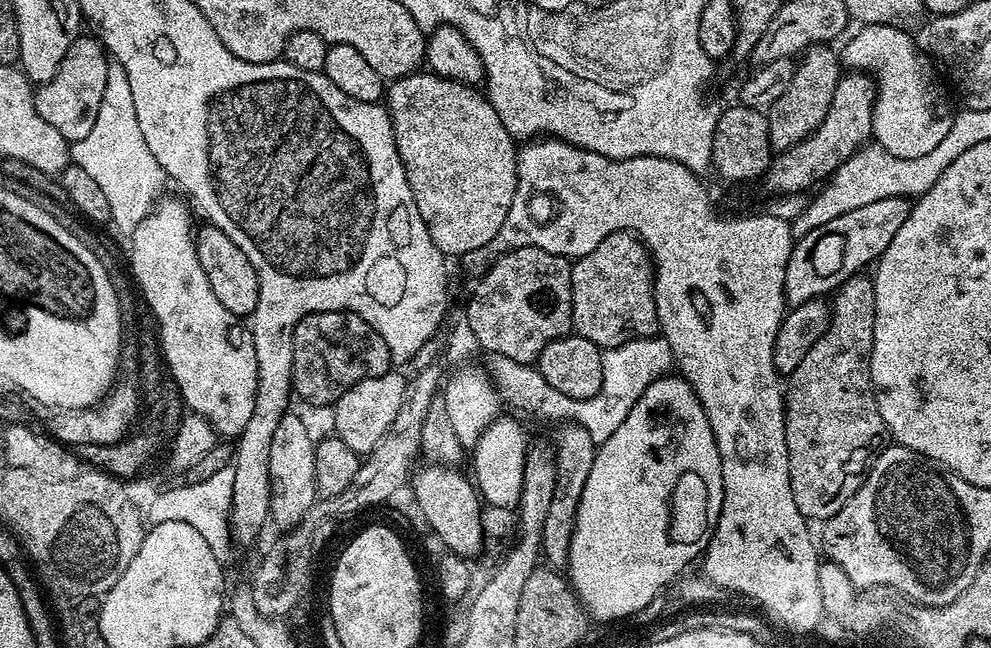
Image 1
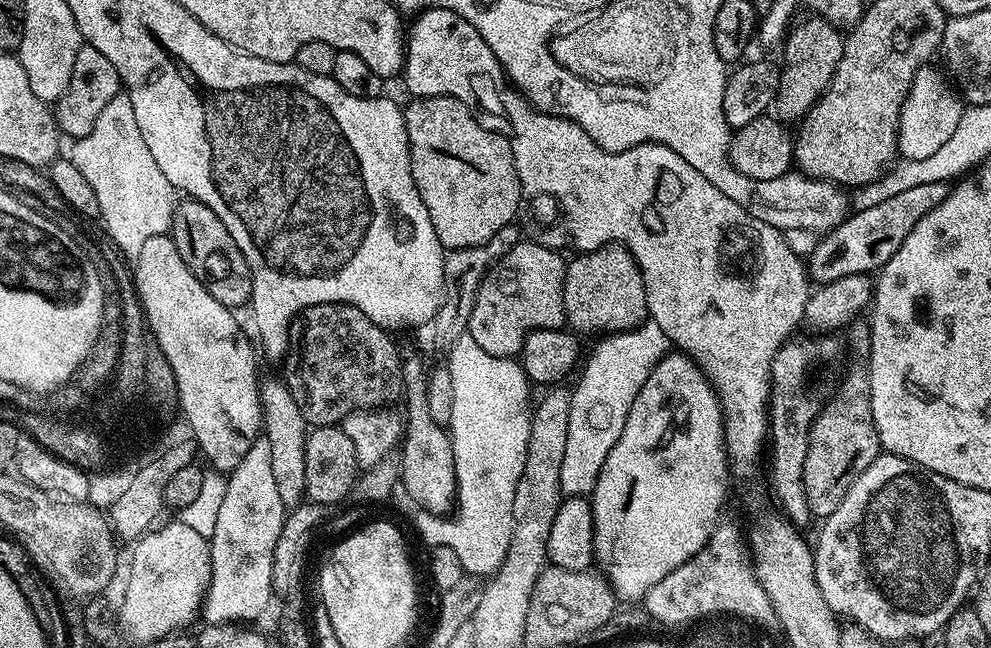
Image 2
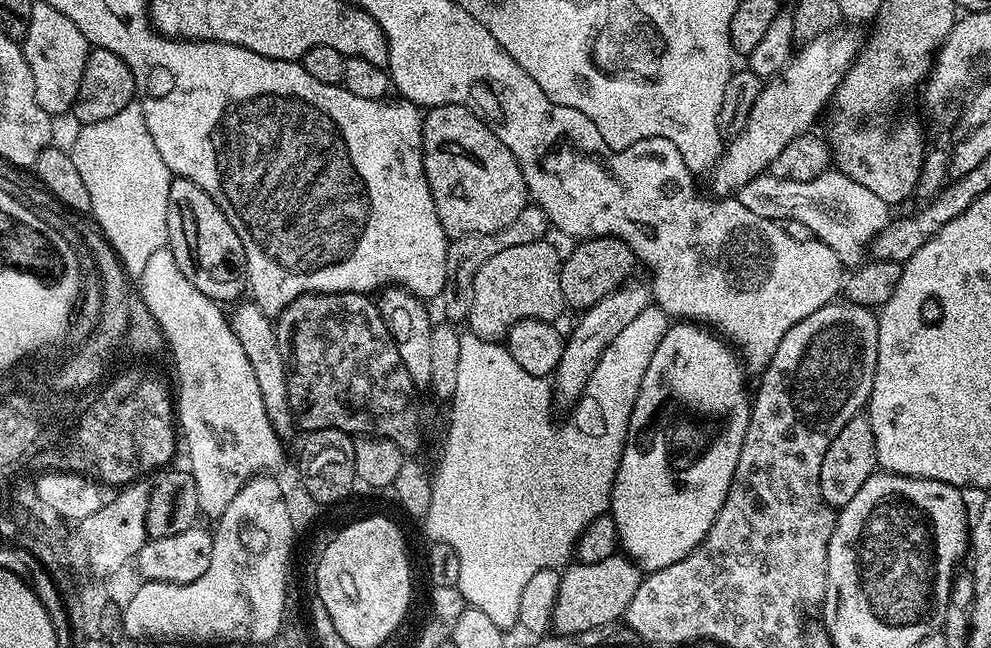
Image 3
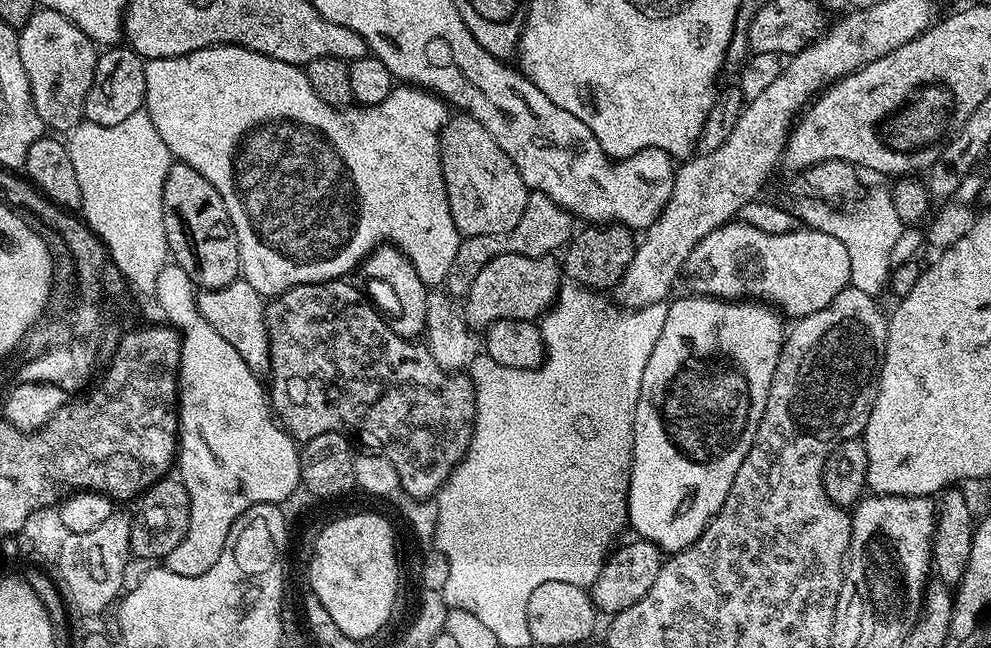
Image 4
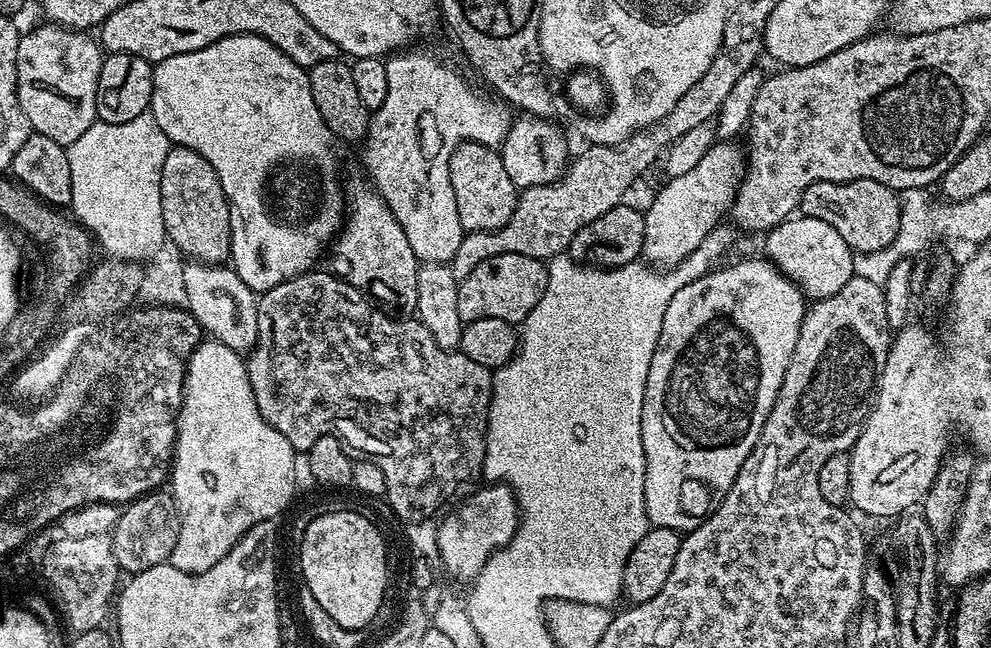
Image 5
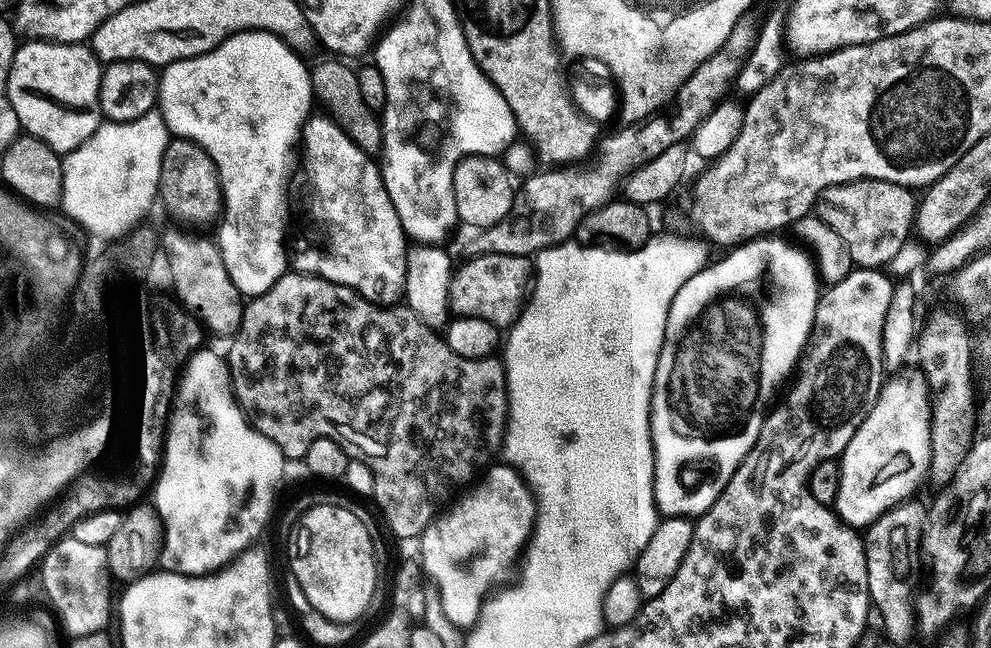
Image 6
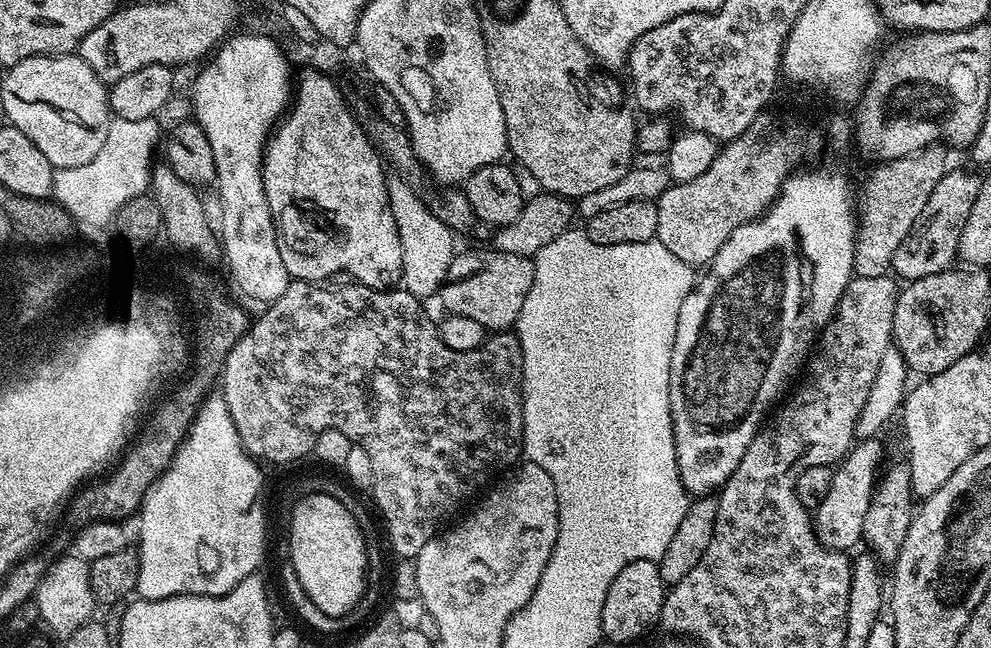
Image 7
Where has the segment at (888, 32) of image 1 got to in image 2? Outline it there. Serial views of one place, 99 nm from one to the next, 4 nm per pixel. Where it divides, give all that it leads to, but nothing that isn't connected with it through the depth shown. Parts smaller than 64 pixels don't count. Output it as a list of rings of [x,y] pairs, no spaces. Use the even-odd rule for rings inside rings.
[[[933,66],[920,68],[900,111],[897,151],[903,159],[924,160],[935,154],[954,133],[966,107],[945,71]]]

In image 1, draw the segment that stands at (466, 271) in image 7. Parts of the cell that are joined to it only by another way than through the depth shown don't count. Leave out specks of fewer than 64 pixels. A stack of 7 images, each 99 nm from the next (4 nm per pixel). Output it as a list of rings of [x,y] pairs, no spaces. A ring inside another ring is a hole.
[[[534,247],[513,248],[493,260],[492,269],[468,300],[468,325],[484,352],[532,364],[539,361],[547,344],[573,331],[573,261]]]

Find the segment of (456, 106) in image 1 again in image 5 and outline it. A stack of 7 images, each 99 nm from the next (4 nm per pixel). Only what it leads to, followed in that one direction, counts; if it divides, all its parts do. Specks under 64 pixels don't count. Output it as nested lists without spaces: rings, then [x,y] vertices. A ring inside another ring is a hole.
[[[473,140],[458,145],[450,158],[450,186],[454,186],[454,202],[458,202],[458,218],[465,232],[493,232],[510,222],[518,189],[510,182],[510,174],[506,174],[506,166],[495,147]]]

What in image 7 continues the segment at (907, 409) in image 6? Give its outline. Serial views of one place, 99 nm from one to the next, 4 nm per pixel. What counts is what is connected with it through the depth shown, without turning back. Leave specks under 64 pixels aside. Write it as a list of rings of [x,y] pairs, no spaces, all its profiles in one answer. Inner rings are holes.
[[[876,438],[859,441],[848,455],[835,465],[826,499],[822,506],[814,510],[816,537],[824,543],[825,548],[833,548],[835,552],[848,552],[856,543],[861,543],[866,510],[870,510],[870,498],[872,491],[876,489],[878,473],[882,468],[880,459],[884,456],[884,448],[879,442]]]

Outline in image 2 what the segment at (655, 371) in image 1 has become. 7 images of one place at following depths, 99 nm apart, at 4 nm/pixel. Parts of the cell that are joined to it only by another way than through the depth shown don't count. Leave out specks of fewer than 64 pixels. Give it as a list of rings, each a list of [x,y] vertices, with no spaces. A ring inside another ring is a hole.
[[[651,322],[640,324],[628,332],[613,332],[601,340],[604,341],[593,350],[588,365],[587,360],[583,365],[584,377],[580,385],[571,393],[569,441],[562,459],[560,480],[560,490],[565,497],[587,497],[596,487],[602,462],[606,462],[606,454],[614,450],[614,442],[618,442],[622,426],[626,426],[626,414],[630,414],[638,390],[642,390],[654,366],[658,366],[660,359],[670,351],[670,341],[662,326]],[[576,448],[580,448],[580,452],[576,452]],[[584,448],[592,448],[592,452],[584,452]],[[572,456],[576,456],[576,464],[572,464]],[[580,460],[584,460],[584,464],[580,464]],[[588,460],[592,460],[592,468],[588,468]],[[572,472],[576,472],[576,476],[572,476]],[[580,472],[592,472],[592,476],[580,476]]]

